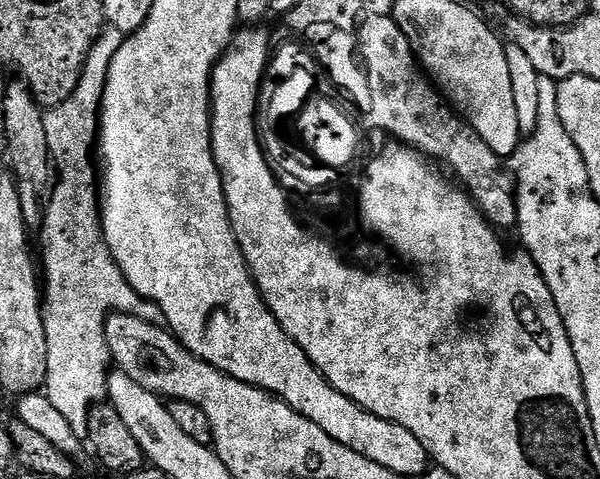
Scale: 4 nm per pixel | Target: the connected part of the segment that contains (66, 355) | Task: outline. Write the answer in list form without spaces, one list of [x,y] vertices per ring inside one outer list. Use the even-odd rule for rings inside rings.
[[[107,26],[98,40],[90,46],[86,64],[82,66],[82,76],[72,89],[72,93],[60,105],[49,108],[44,115],[44,129],[48,133],[48,149],[51,164],[56,165],[56,178],[53,180],[48,196],[48,214],[43,222],[42,261],[40,257],[40,275],[44,280],[44,298],[42,300],[42,320],[48,341],[48,369],[43,383],[44,394],[79,439],[87,433],[87,417],[93,404],[105,400],[107,375],[112,367],[112,356],[105,350],[106,318],[112,313],[140,317],[140,321],[161,324],[160,309],[152,301],[140,297],[116,265],[106,238],[102,235],[102,216],[100,214],[100,175],[96,170],[95,151],[98,141],[98,124],[102,110],[104,85],[108,79],[108,69],[116,49],[120,49],[123,35],[115,27]]]

